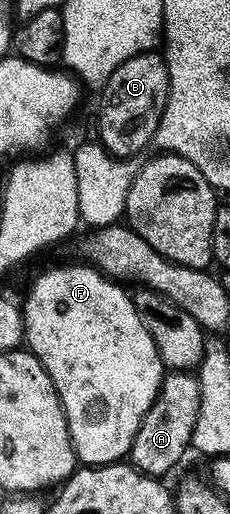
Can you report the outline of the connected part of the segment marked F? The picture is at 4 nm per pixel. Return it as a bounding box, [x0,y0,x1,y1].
[23,264,163,466]

